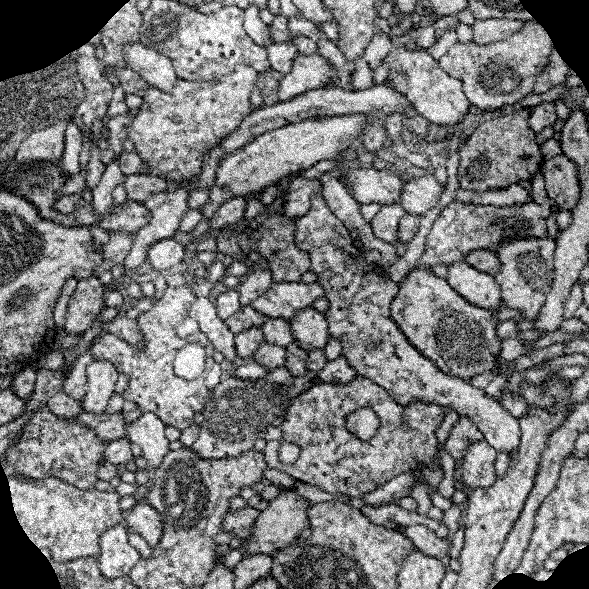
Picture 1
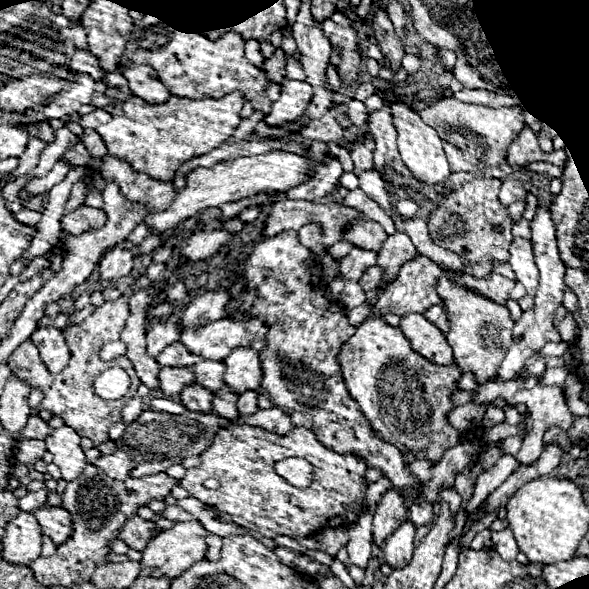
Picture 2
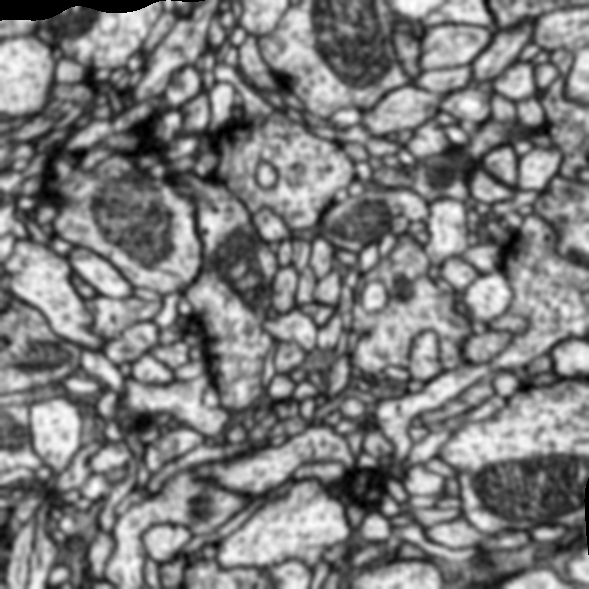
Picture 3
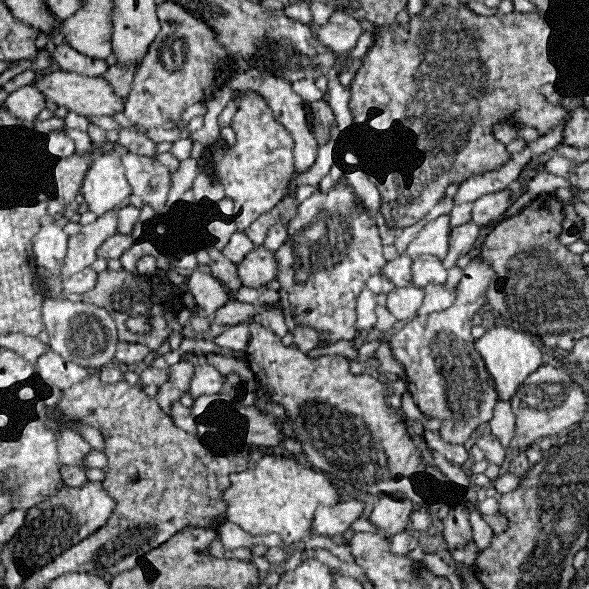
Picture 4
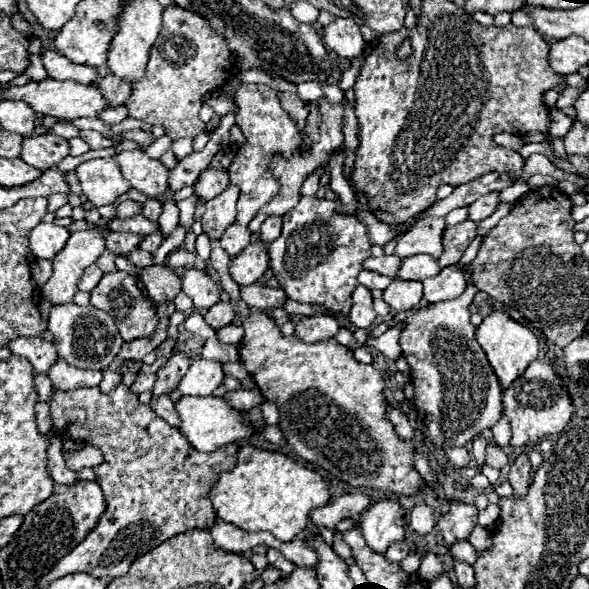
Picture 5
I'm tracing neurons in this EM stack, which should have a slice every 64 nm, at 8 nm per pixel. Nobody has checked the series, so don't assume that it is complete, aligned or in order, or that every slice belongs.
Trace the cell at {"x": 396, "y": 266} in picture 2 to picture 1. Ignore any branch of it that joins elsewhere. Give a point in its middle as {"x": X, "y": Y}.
{"x": 417, "y": 197}

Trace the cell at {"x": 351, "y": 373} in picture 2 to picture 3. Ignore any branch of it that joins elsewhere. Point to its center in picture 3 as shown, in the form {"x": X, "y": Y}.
{"x": 113, "y": 211}

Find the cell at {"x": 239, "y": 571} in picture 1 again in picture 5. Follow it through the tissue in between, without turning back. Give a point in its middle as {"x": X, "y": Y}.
{"x": 58, "y": 68}

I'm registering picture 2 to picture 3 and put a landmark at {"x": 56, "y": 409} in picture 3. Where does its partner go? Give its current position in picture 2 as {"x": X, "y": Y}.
{"x": 430, "y": 173}

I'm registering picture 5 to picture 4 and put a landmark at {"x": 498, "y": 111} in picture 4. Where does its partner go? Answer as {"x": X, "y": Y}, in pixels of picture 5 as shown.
{"x": 498, "y": 118}

